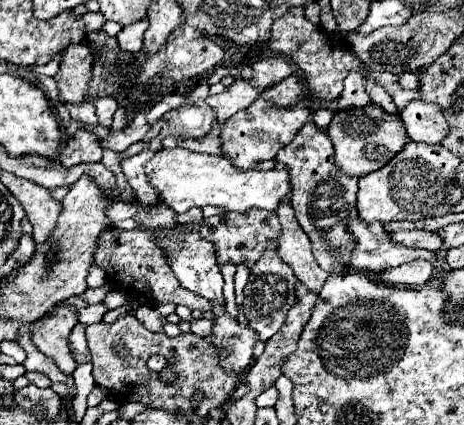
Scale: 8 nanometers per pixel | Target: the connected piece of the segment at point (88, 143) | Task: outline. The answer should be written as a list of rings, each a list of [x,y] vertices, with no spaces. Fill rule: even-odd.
[[[77,131],[73,137],[69,137],[59,153],[59,161],[65,167],[73,167],[79,163],[89,161],[101,161],[103,149],[97,145],[97,137],[87,131]]]

